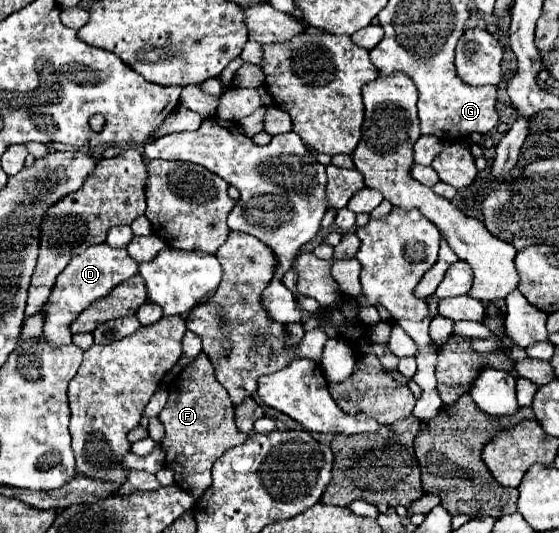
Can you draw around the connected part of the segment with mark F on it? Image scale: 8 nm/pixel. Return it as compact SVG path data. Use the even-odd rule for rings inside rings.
M200 353L198 359L186 365L176 377L170 387L168 403L160 413L160 421L166 429L166 435L160 441L162 449L166 451L166 467L174 469L176 483L184 491L190 491L194 499L198 499L210 487L210 471L214 461L230 447L236 447L248 439L248 435L242 435L234 423L234 403L230 401L226 389L216 381L206 353Z

